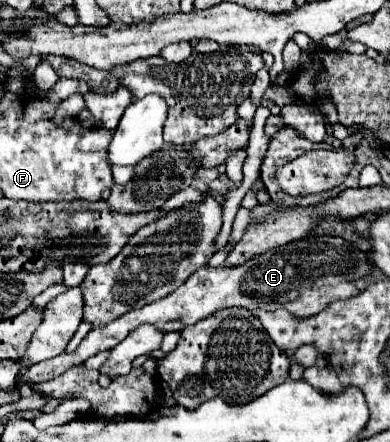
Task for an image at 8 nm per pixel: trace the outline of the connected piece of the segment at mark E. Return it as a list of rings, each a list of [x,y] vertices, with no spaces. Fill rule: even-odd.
[[[313,235],[313,237],[291,241],[285,247],[269,249],[261,255],[255,255],[237,267],[203,265],[183,285],[179,285],[177,291],[169,293],[167,297],[153,301],[149,305],[143,305],[139,309],[133,309],[117,317],[115,321],[89,331],[73,353],[61,353],[57,357],[31,365],[31,369],[23,375],[23,381],[39,383],[39,381],[49,381],[53,377],[59,377],[71,365],[79,365],[91,355],[97,355],[103,349],[115,347],[119,341],[127,337],[127,333],[131,333],[131,329],[135,329],[141,323],[159,325],[159,329],[167,333],[175,329],[181,331],[183,327],[193,325],[199,319],[205,319],[225,307],[245,307],[249,311],[253,309],[275,311],[277,303],[283,305],[283,303],[295,301],[299,297],[299,289],[303,287],[311,287],[311,285],[321,287],[321,285],[339,285],[341,281],[359,281],[367,277],[371,269],[373,269],[373,263],[369,261],[369,255],[365,251],[357,249],[353,243],[345,241],[343,237],[327,237],[327,235]]]

